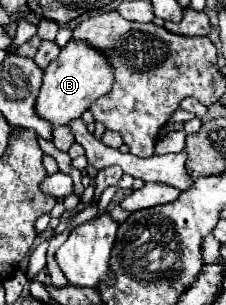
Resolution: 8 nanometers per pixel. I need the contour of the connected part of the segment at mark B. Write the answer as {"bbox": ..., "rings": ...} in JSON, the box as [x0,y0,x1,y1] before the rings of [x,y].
{"bbox":[36,38,114,124],"rings":[[[72,38],[60,50],[58,58],[52,60],[44,70],[44,82],[36,104],[38,116],[52,124],[68,124],[70,120],[82,116],[82,112],[88,110],[96,98],[104,96],[112,88],[112,84],[114,72],[112,66],[108,64],[108,58],[88,42]]]}

